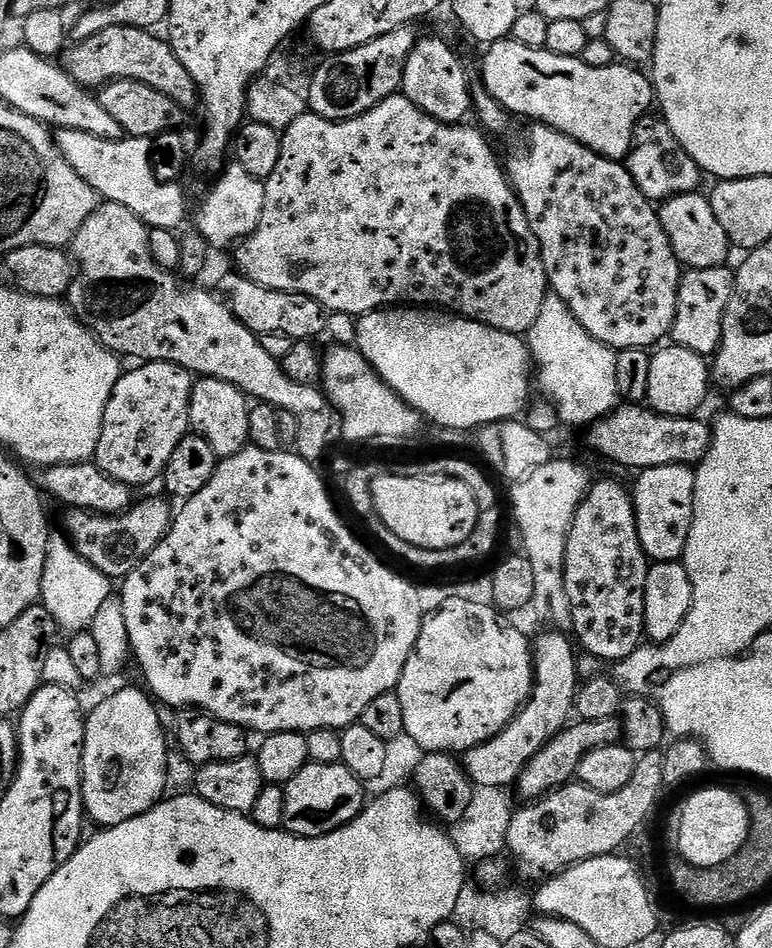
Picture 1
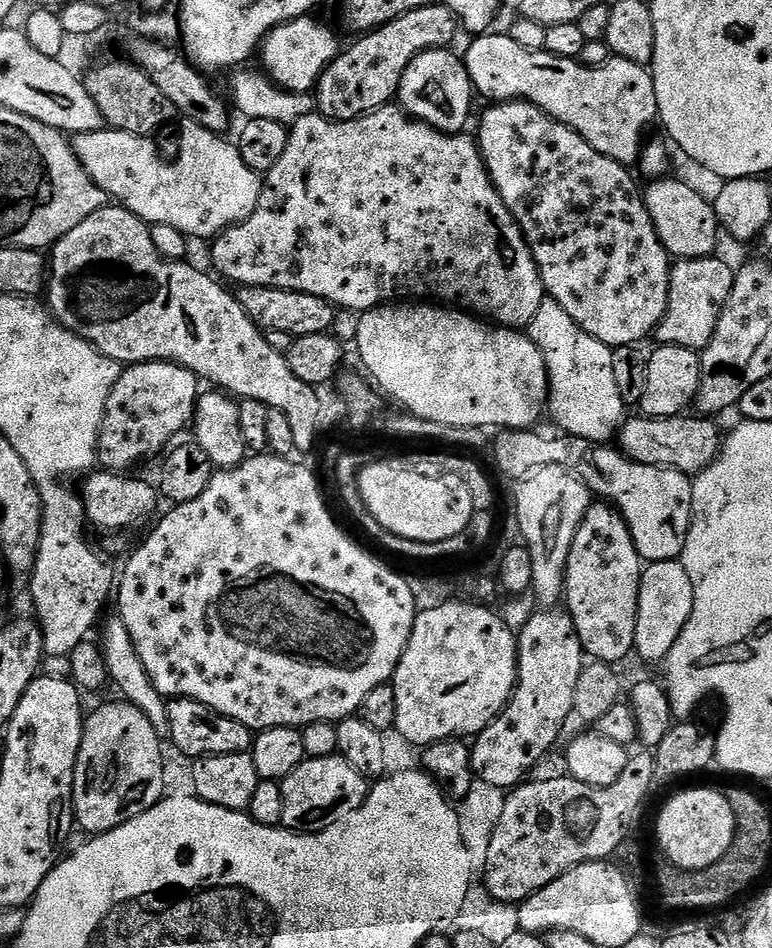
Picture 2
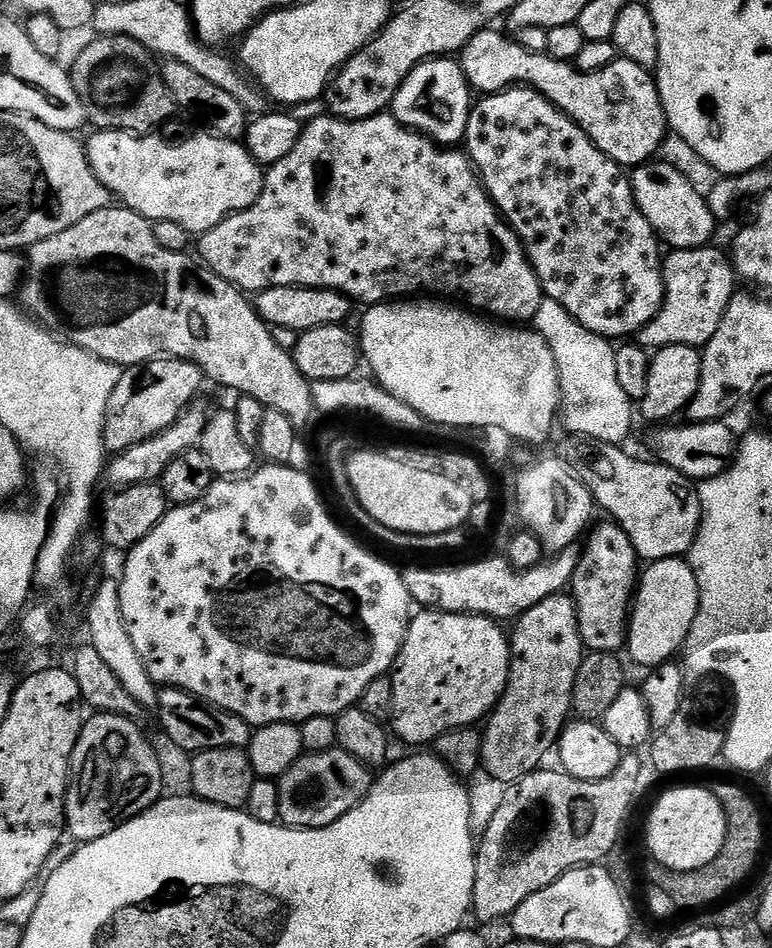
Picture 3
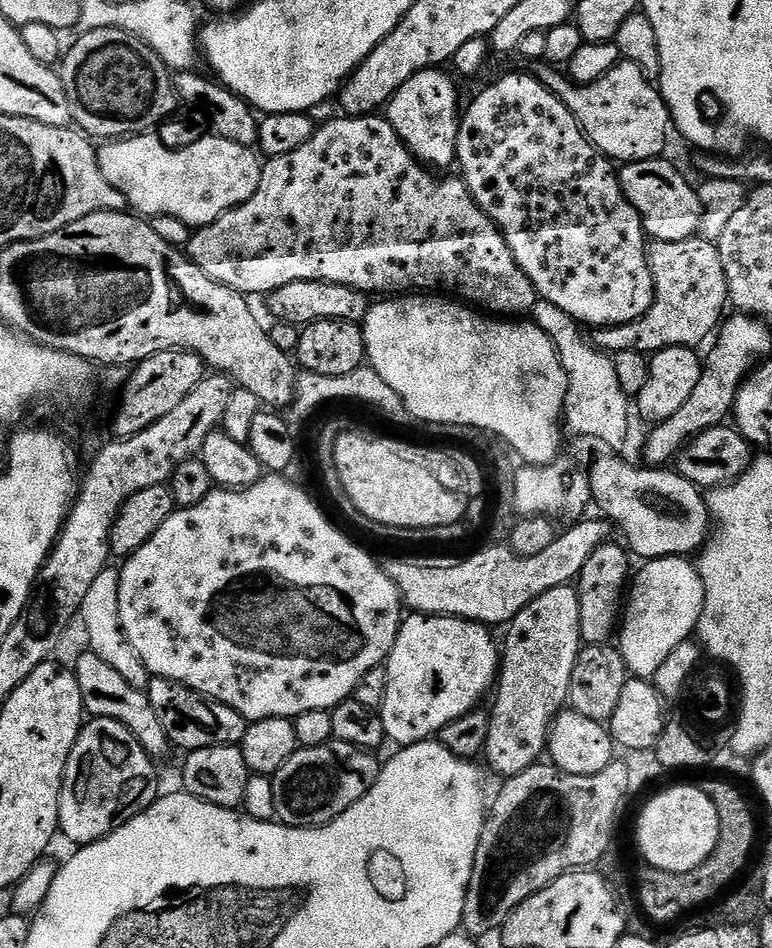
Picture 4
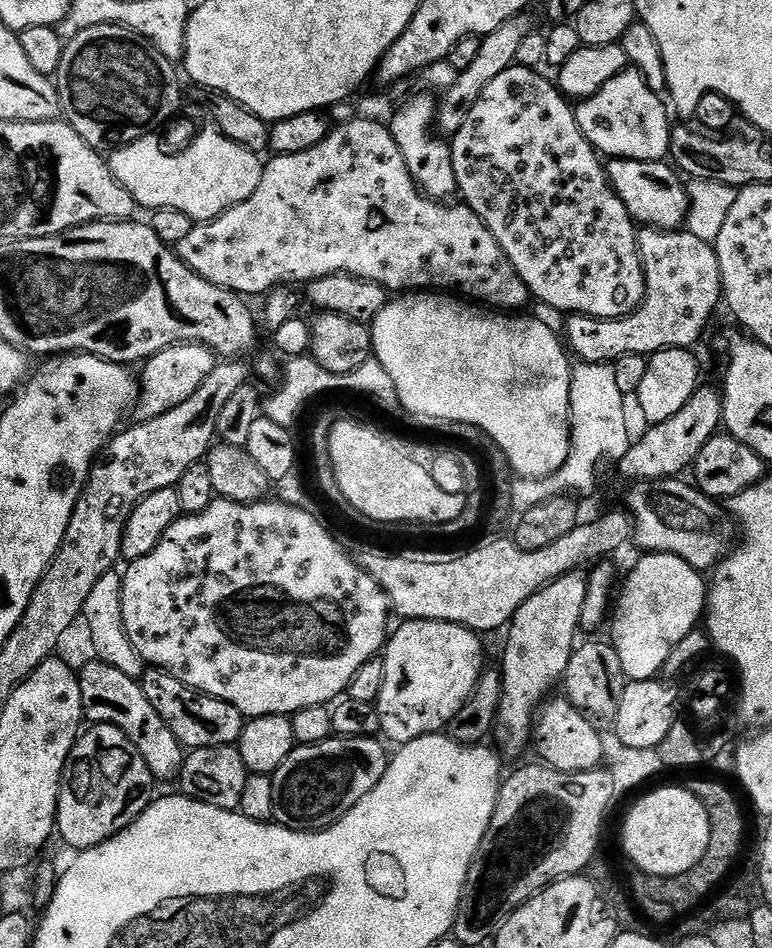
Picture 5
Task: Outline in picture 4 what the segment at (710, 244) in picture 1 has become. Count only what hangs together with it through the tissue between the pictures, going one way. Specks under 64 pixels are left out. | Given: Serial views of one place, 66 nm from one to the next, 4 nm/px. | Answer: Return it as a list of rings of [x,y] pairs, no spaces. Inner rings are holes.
[[[668,158],[624,164],[618,172],[620,185],[634,210],[638,210],[644,231],[652,240],[682,242],[693,239],[700,230],[700,193],[668,161]]]

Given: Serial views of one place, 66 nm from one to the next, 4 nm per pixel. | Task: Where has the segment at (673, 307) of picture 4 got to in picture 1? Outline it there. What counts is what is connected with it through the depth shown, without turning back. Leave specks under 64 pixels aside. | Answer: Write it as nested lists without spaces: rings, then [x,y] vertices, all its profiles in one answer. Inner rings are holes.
[[[731,267],[693,268],[685,271],[680,277],[678,290],[678,310],[670,340],[677,348],[689,348],[705,358],[715,357],[722,342],[722,322],[726,306],[732,297],[734,272]]]

